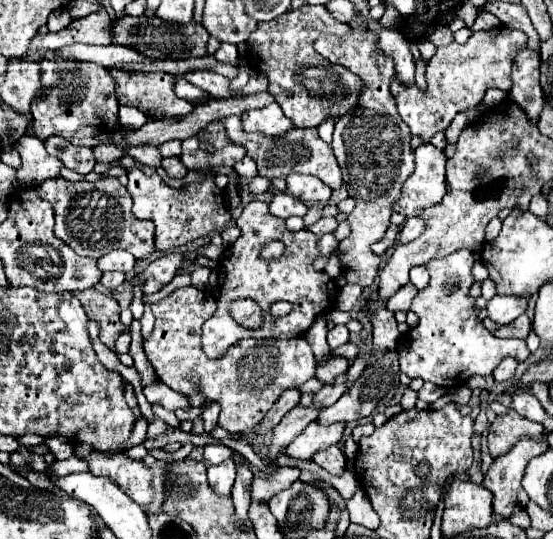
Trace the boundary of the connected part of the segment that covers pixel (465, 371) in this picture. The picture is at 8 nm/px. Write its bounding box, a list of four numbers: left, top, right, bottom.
[396,248,530,388]

